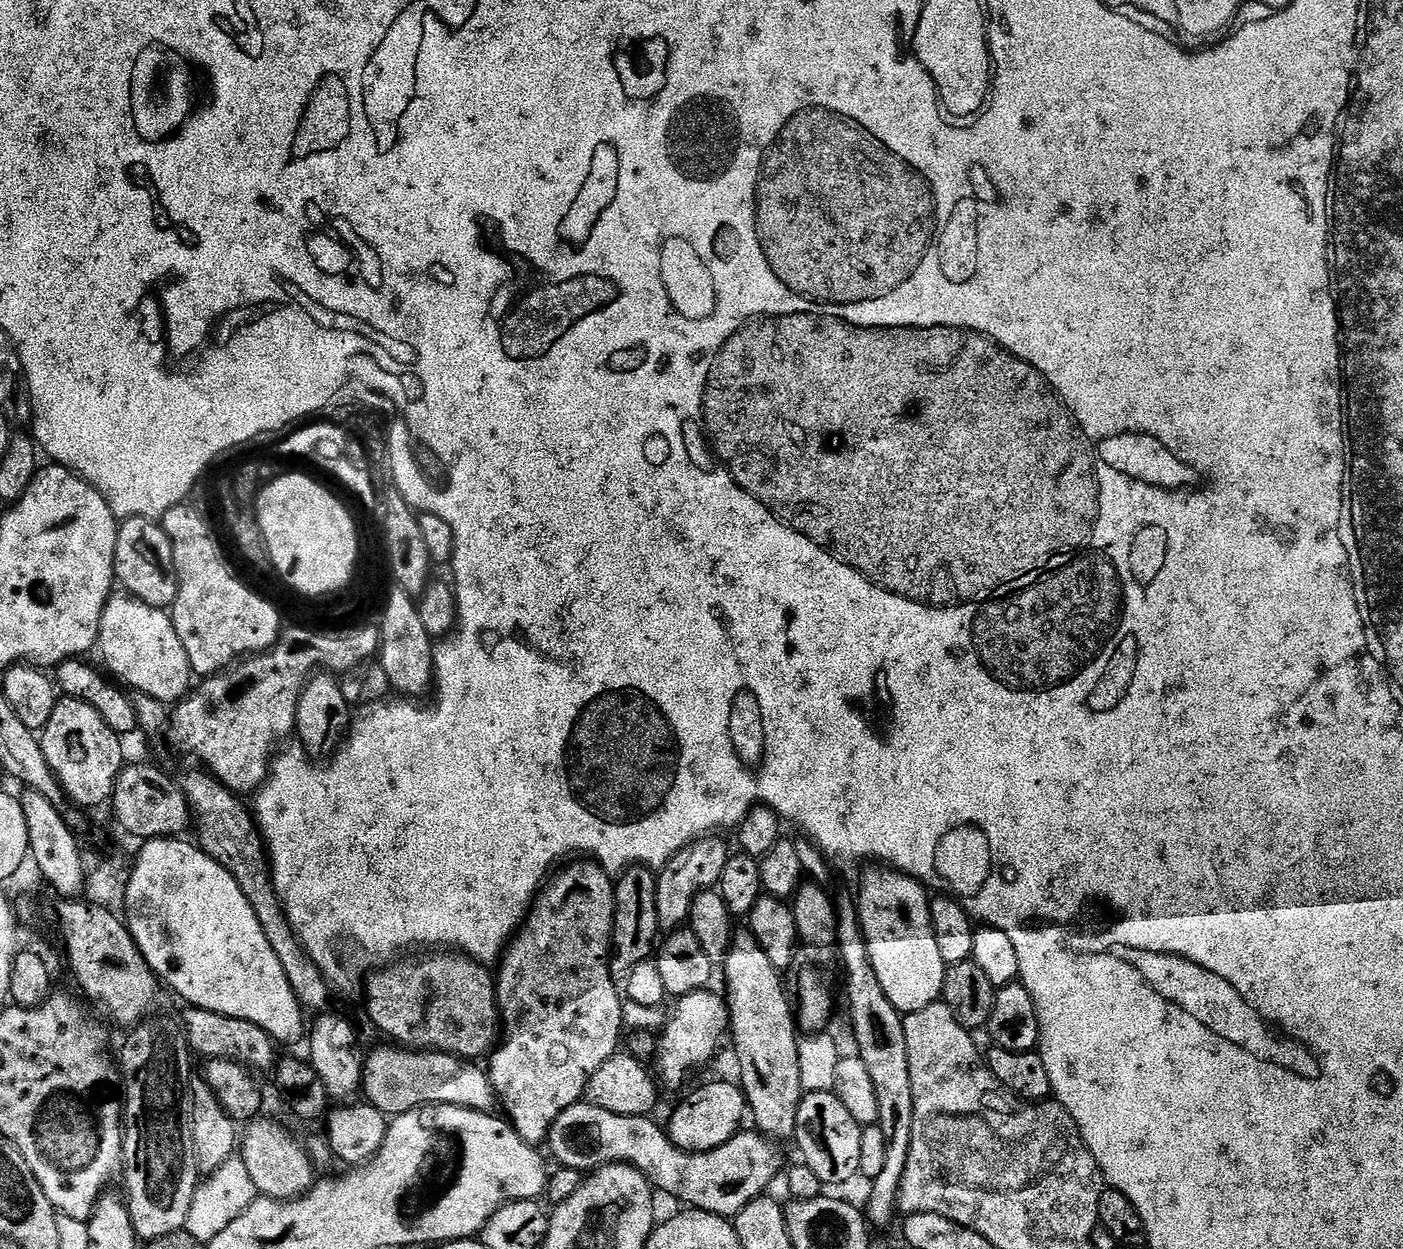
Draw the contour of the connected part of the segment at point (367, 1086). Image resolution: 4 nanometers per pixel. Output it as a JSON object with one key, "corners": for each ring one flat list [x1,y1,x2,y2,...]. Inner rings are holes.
{"corners":[[406,1048,380,1050,363,1065,362,1092,371,1105,390,1116,405,1114,414,1107,436,1103,454,1104,491,1113,498,1097,487,1071,477,1063,464,1063,448,1052,417,1051]]}

